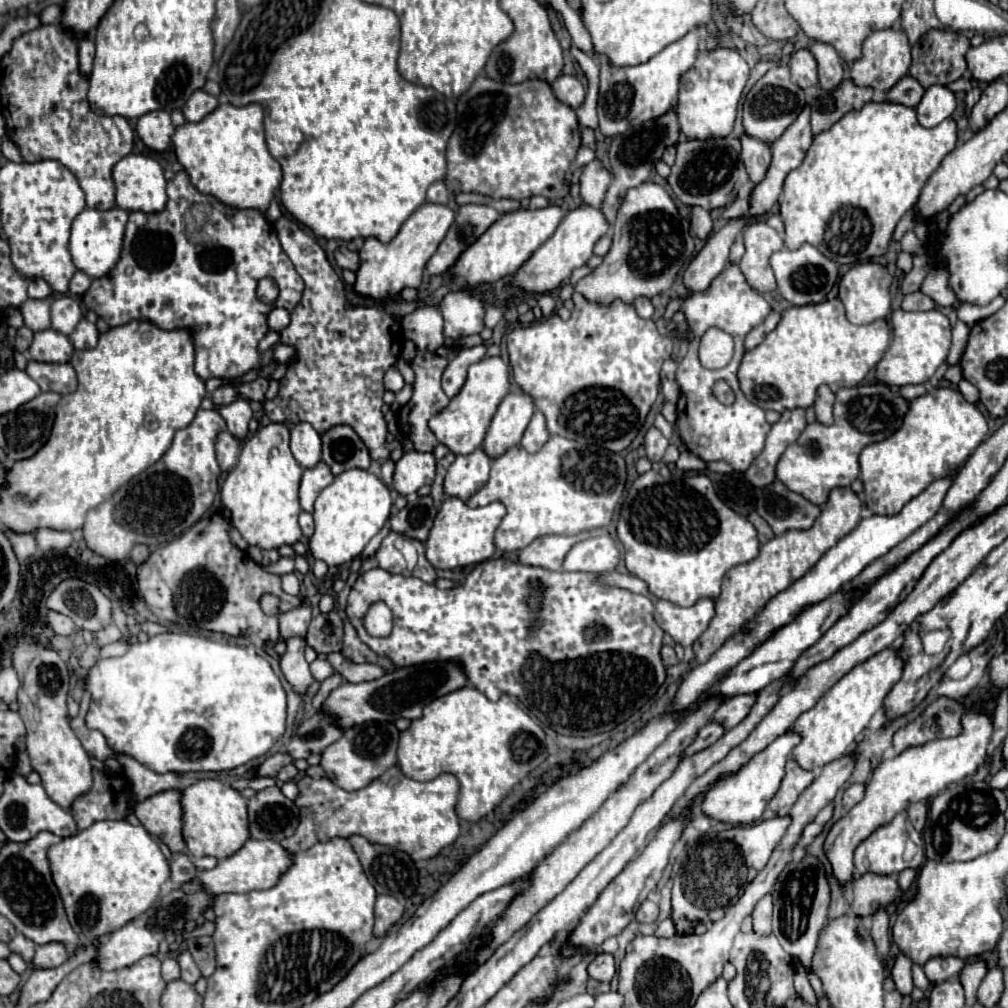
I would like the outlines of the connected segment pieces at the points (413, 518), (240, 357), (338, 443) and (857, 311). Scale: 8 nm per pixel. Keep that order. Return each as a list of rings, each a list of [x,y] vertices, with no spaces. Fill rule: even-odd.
[[[416,496],[408,500],[408,504],[390,518],[390,524],[394,532],[424,542],[432,528],[434,516],[436,516],[436,506],[432,496]]]
[[[180,170],[168,182],[168,202],[162,212],[130,212],[120,260],[116,266],[102,278],[94,278],[88,292],[82,296],[86,308],[94,310],[100,318],[108,322],[108,326],[120,326],[130,320],[150,320],[160,328],[180,328],[192,326],[192,336],[196,344],[196,374],[204,380],[208,378],[242,378],[246,372],[256,368],[258,356],[258,342],[268,334],[266,326],[266,312],[272,308],[286,308],[294,310],[300,302],[304,292],[304,280],[296,272],[294,264],[288,260],[286,252],[280,248],[280,240],[276,236],[274,226],[266,220],[260,210],[226,210],[236,216],[236,226],[232,230],[220,230],[222,240],[214,246],[194,246],[188,242],[184,232],[182,216],[184,212],[198,200],[198,202],[212,202],[210,196],[202,196],[192,184],[184,170]],[[274,278],[280,294],[272,304],[262,302],[256,296],[258,280]]]
[[[336,426],[322,436],[322,460],[334,476],[352,468],[366,470],[370,466],[368,448],[348,426]]]
[[[868,262],[852,266],[838,284],[838,296],[846,308],[846,318],[852,324],[870,324],[878,318],[886,318],[890,312],[890,284],[892,276],[880,264]]]

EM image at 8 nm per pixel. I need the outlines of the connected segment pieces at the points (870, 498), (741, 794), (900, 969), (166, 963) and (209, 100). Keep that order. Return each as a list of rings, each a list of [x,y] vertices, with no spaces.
[[[938,386],[910,402],[904,424],[888,440],[868,444],[860,452],[860,478],[866,490],[866,506],[874,514],[898,514],[906,502],[918,496],[930,482],[954,474],[988,434],[984,414],[956,388]]]
[[[786,730],[782,736],[778,736],[774,742],[770,742],[762,752],[752,756],[750,762],[746,762],[738,772],[722,778],[704,798],[702,812],[708,814],[714,820],[730,822],[730,824],[750,824],[762,818],[764,808],[772,800],[772,796],[778,792],[782,778],[784,778],[784,766],[788,758],[792,756],[792,750],[800,744],[802,736],[794,730]]]
[[[900,952],[896,956],[894,968],[892,968],[892,980],[896,984],[896,990],[902,992],[904,996],[908,996],[912,992],[912,976],[910,976],[910,968],[912,968],[912,960]]]
[[[170,956],[162,960],[162,978],[164,978],[166,982],[180,978],[180,968],[178,968],[178,962],[176,962],[174,958],[170,958]]]
[[[196,90],[190,100],[184,104],[182,112],[188,122],[200,122],[208,112],[212,112],[218,106],[218,98],[208,94],[206,90]]]

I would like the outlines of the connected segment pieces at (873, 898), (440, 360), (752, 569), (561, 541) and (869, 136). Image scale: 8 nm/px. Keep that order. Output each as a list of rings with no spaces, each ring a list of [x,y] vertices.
[[[868,872],[856,878],[856,898],[850,904],[850,908],[858,916],[870,916],[876,910],[888,906],[890,902],[896,902],[898,898],[900,892],[896,878]]]
[[[444,348],[442,354],[436,354],[436,352],[416,352],[414,360],[410,362],[412,370],[416,372],[416,382],[414,382],[414,394],[410,398],[410,402],[406,406],[402,406],[402,410],[398,412],[398,424],[400,424],[400,430],[404,436],[408,436],[412,442],[414,442],[414,448],[418,452],[432,452],[434,446],[438,444],[436,436],[432,434],[432,430],[428,428],[428,420],[444,410],[450,402],[450,398],[444,394],[442,386],[440,386],[440,378],[442,378],[442,372],[444,368],[448,366],[450,362],[450,356],[454,356],[458,350],[456,348]]]
[[[834,488],[830,492],[830,498],[816,518],[816,524],[808,530],[788,530],[780,536],[774,536],[766,544],[760,546],[760,554],[742,564],[734,566],[726,576],[722,584],[722,592],[716,598],[716,616],[710,620],[704,634],[694,644],[694,654],[698,662],[706,662],[728,638],[732,638],[742,624],[752,620],[776,594],[792,586],[796,580],[806,576],[814,564],[828,552],[838,540],[842,540],[848,532],[852,532],[860,522],[860,508],[862,502],[850,488]]]
[[[582,532],[576,536],[542,536],[536,538],[530,546],[520,550],[520,562],[528,566],[540,566],[548,570],[560,570],[566,552],[572,544],[586,540],[590,532]]]
[[[868,102],[864,108],[848,112],[832,128],[814,136],[804,162],[786,176],[782,190],[784,196],[778,200],[786,228],[784,244],[790,250],[800,248],[802,244],[812,244],[840,266],[884,256],[892,242],[896,224],[916,204],[924,184],[954,146],[956,122],[952,118],[926,130],[918,124],[914,108],[900,104]]]

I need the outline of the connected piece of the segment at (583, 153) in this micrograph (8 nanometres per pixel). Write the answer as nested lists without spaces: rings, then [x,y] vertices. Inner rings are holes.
[[[582,146],[582,148],[578,150],[576,160],[574,160],[574,168],[578,168],[578,166],[586,166],[586,164],[592,162],[592,160],[594,160],[594,150],[588,148],[588,146]]]

